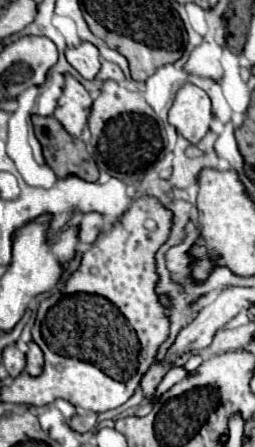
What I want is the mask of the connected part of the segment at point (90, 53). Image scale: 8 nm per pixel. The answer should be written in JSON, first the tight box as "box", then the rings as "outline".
{"box":[65,43,101,79],"outline":[[[81,43],[79,47],[71,47],[65,51],[65,57],[83,79],[95,79],[95,75],[101,71],[101,57],[95,45]]]}

